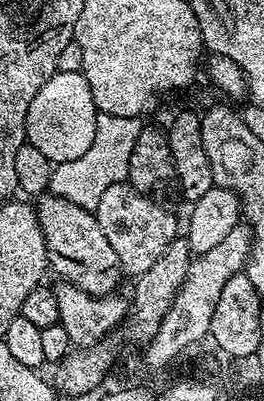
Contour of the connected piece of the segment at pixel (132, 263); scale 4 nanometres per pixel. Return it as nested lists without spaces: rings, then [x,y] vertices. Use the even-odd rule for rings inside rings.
[[[126,182],[111,185],[101,197],[101,205],[97,208],[95,220],[101,225],[105,238],[109,240],[109,245],[113,245],[113,253],[117,253],[117,261],[123,267],[124,276],[138,277],[149,273],[149,269],[156,264],[157,259],[165,253],[167,246],[177,237],[178,229],[181,223],[175,220],[175,215],[165,208],[159,207],[159,203],[150,194],[142,191],[135,191]]]

